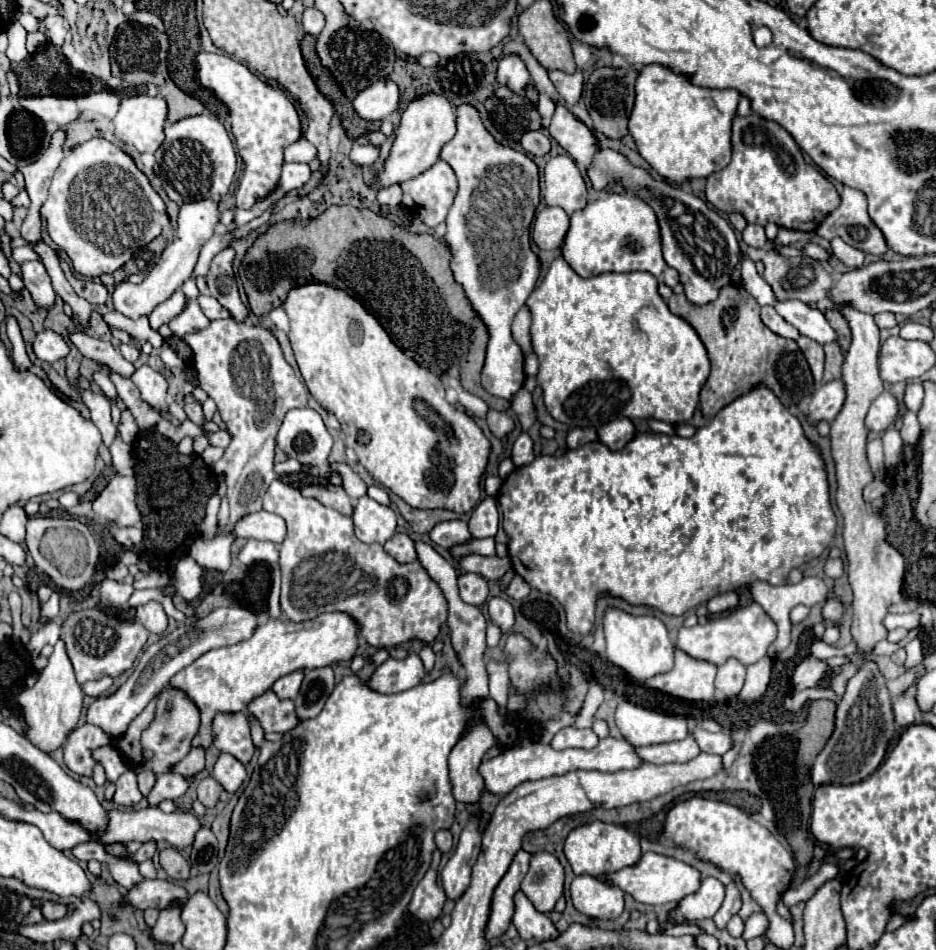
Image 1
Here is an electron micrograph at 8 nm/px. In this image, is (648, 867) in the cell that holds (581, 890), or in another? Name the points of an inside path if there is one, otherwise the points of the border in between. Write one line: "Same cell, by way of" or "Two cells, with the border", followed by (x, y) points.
Two cells, with the border (601, 877), (604, 881), (607, 881), (612, 885), (617, 885), (618, 887), (620, 887), (620, 889), (622, 889), (622, 891), (624, 891), (625, 894)

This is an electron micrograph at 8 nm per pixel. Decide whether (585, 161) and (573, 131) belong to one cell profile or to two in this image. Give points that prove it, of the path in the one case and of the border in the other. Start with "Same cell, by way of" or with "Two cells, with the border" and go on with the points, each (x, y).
Same cell, by way of (579, 146)

